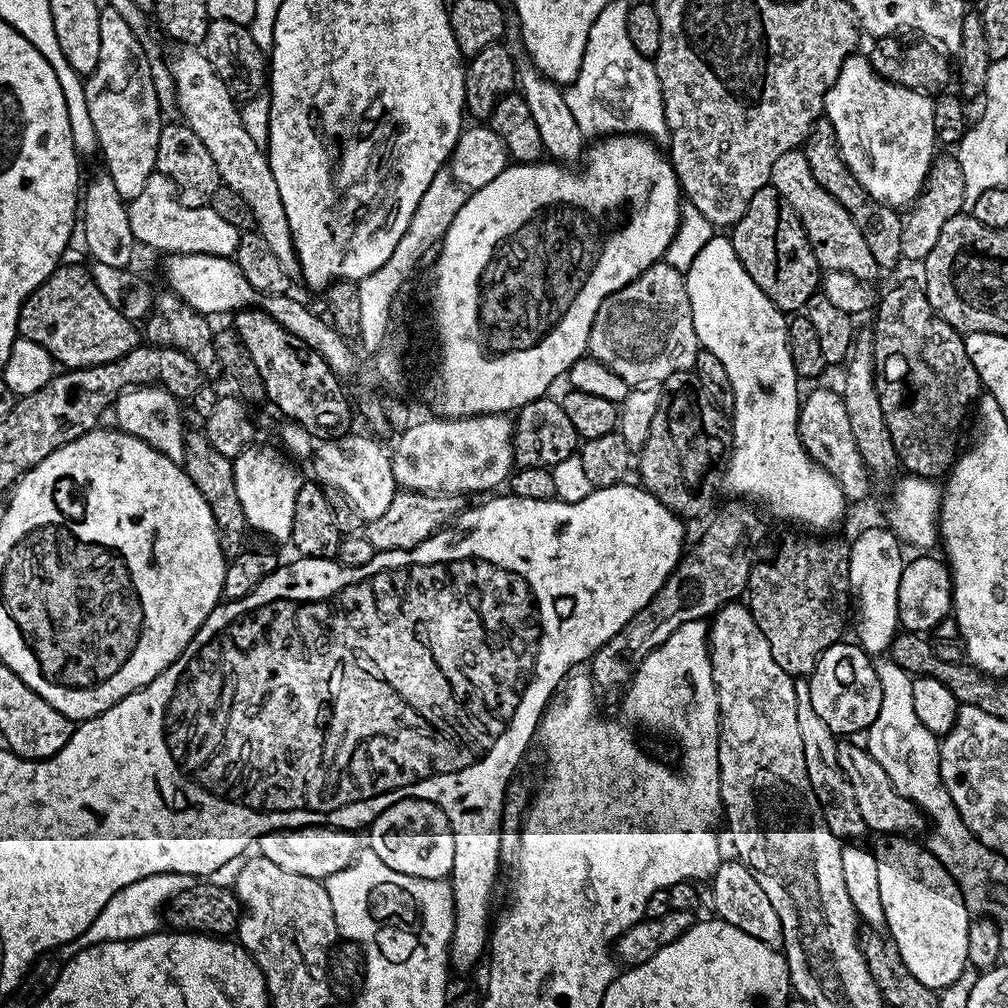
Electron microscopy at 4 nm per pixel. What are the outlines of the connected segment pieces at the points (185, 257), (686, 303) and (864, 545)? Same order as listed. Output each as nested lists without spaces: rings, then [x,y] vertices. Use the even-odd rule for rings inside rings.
[[[173,252],[165,255],[164,276],[168,279],[167,287],[187,302],[195,312],[202,312],[209,318],[216,318],[219,312],[235,314],[248,310],[258,299],[258,293],[250,282],[246,282],[246,274],[236,265],[235,259],[227,256],[211,256],[210,254],[182,254]]]
[[[657,262],[641,276],[634,278],[634,282],[607,296],[602,306],[598,306],[598,314],[594,314],[587,355],[602,362],[602,366],[614,370],[614,374],[618,374],[618,378],[622,378],[630,386],[656,386],[670,378],[670,374],[695,369],[696,353],[701,351],[701,347],[694,330],[690,294],[686,290],[684,277],[685,273],[674,270],[674,266]]]
[[[881,526],[866,529],[856,541],[851,541],[848,550],[854,620],[856,616],[855,639],[869,654],[887,653],[898,635],[898,582],[902,582],[902,570],[906,563],[906,556],[900,553],[900,548],[902,549],[902,544],[896,535],[887,527]]]

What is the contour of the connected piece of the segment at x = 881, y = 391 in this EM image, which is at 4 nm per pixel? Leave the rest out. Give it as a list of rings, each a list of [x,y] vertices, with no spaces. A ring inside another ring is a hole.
[[[908,280],[890,289],[881,302],[879,299],[875,312],[871,333],[876,385],[897,461],[905,473],[925,478],[943,477],[956,462],[960,448],[958,434],[964,416],[982,394],[978,372],[966,354],[963,335],[933,310],[925,296],[923,285],[917,281],[914,283]]]

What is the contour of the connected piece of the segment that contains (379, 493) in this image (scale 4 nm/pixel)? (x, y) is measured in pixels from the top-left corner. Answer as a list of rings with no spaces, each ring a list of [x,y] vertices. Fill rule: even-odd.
[[[345,434],[339,438],[328,438],[315,445],[310,457],[315,479],[328,488],[336,488],[358,510],[365,522],[381,517],[394,501],[398,485],[392,469],[389,449],[384,449],[371,435],[352,436]]]

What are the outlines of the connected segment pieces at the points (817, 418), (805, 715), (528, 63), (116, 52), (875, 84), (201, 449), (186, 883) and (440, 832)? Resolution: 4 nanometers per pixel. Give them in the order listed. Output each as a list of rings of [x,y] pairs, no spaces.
[[[821,386],[818,390],[814,390],[800,405],[800,420],[796,428],[800,431],[800,440],[804,443],[809,458],[816,464],[821,464],[834,478],[834,482],[838,482],[845,501],[866,499],[870,473],[862,462],[862,454],[858,454],[858,442],[854,442],[854,433],[850,430],[850,417],[846,414],[843,395],[839,391],[831,392],[828,386]]]
[[[796,680],[796,701],[798,702],[798,731],[802,733],[802,754],[806,754],[806,774],[810,778],[810,786],[814,790],[814,798],[818,798],[824,821],[830,826],[835,836],[841,841],[852,842],[862,834],[865,835],[862,810],[858,810],[858,801],[854,798],[854,786],[842,774],[842,766],[838,766],[838,736],[818,718],[814,710],[814,702],[810,702],[810,686],[808,680]]]
[[[512,22],[507,25],[506,47],[516,62],[518,88],[524,97],[526,106],[530,106],[530,114],[534,118],[534,122],[538,122],[538,134],[542,134],[542,146],[545,153],[556,162],[576,160],[579,156],[583,157],[586,152],[586,137],[584,132],[578,126],[578,121],[574,119],[574,114],[570,114],[570,106],[566,106],[566,98],[564,97],[561,85],[546,79],[532,65],[532,60],[524,50],[524,43],[520,37],[519,23]]]
[[[104,6],[100,10],[98,22],[98,66],[84,80],[86,106],[90,109],[90,122],[94,122],[94,134],[99,155],[104,155],[103,167],[114,178],[118,194],[125,202],[138,198],[143,187],[156,171],[158,138],[162,127],[162,113],[155,96],[154,83],[151,82],[149,63],[142,52],[142,45],[135,38],[130,26],[118,12]]]
[[[853,54],[846,58],[846,62],[842,62],[842,70],[838,70],[838,78],[834,86],[830,86],[824,99],[823,115],[834,126],[834,134],[838,138],[838,146],[846,166],[852,171],[854,178],[858,178],[868,197],[900,210],[911,205],[919,196],[938,152],[933,101],[923,92],[915,92],[883,80],[873,70],[871,59],[867,55],[860,55]]]
[[[202,430],[185,431],[184,434],[184,459],[182,461],[184,473],[202,490],[202,498],[210,506],[210,510],[216,519],[216,529],[220,535],[220,545],[224,551],[225,557],[231,558],[237,556],[245,547],[244,531],[249,531],[246,514],[243,513],[242,504],[238,500],[237,487],[234,478],[233,457],[214,450],[210,446],[210,438]]]
[[[177,872],[150,874],[146,878],[138,878],[138,882],[130,882],[130,886],[118,890],[118,894],[114,894],[114,898],[110,898],[110,902],[106,902],[106,906],[102,906],[98,918],[94,918],[94,922],[90,922],[90,926],[86,926],[86,930],[77,940],[60,945],[59,959],[64,962],[70,961],[82,950],[89,948],[91,944],[133,940],[148,936],[152,932],[161,931],[164,909],[179,892],[191,888],[193,883],[193,877],[183,876]]]
[[[398,800],[370,825],[370,851],[378,854],[390,870],[410,874],[414,878],[442,880],[451,877],[454,866],[454,834],[448,814],[428,800]]]

